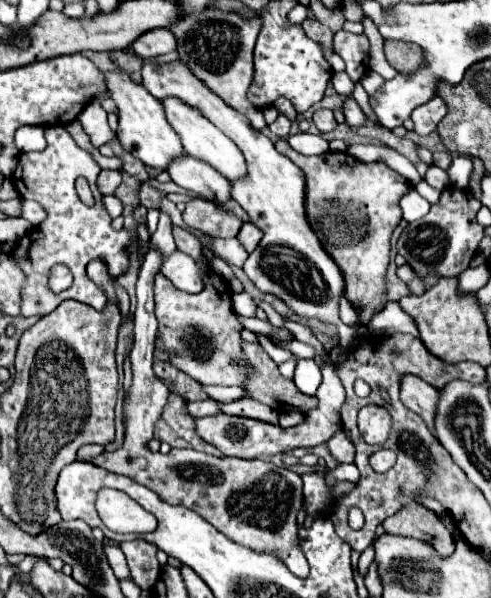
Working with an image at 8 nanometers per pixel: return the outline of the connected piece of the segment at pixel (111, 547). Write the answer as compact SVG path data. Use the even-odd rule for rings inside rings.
M103 544L103 548L105 548L105 556L107 556L109 566L113 568L115 576L117 576L119 580L129 578L129 568L127 568L125 554L121 552L121 548L119 548L119 546L115 546L115 544Z

